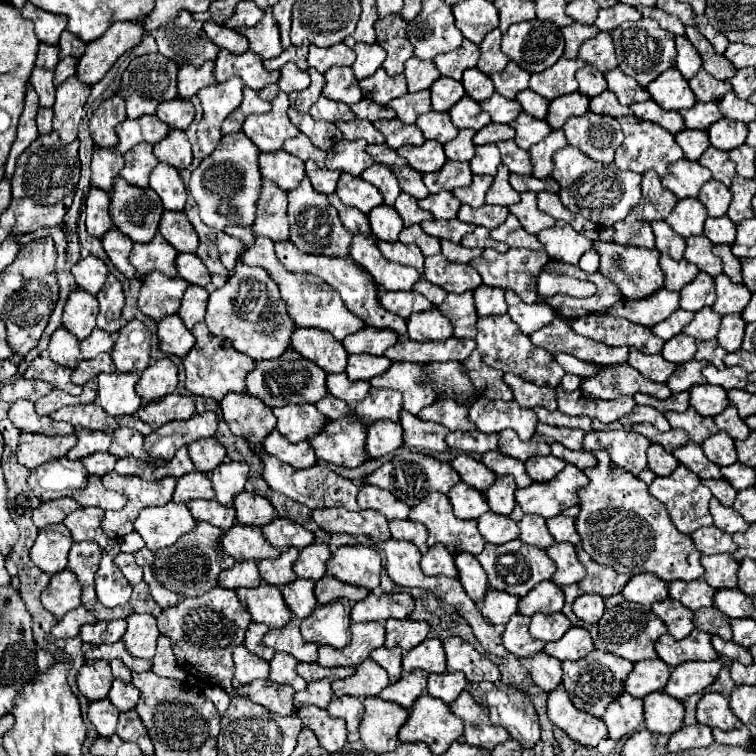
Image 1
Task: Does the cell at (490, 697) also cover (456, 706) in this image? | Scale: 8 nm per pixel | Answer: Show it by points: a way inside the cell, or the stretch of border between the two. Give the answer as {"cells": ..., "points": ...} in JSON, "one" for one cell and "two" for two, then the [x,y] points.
{"cells":"two","points":[[468,688],[474,700],[483,704],[488,709],[490,722],[493,725],[505,728],[511,737]]}

